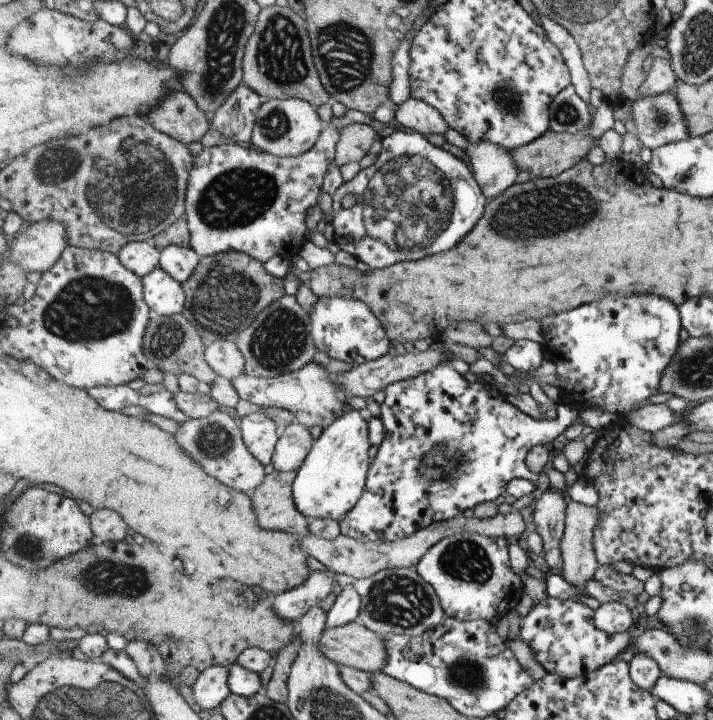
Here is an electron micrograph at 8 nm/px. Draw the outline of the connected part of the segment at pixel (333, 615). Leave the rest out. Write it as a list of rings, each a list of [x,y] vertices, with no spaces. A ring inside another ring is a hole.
[[[354,584],[346,585],[328,612],[326,630],[356,621],[359,618],[361,607],[362,598]]]

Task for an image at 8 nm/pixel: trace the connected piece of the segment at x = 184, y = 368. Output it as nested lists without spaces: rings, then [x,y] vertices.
[[[159,314],[154,315],[143,343],[144,353],[149,360],[149,364],[159,367],[163,372],[175,374],[177,377],[190,374],[200,381],[212,385],[218,374],[207,362],[207,345],[208,342],[201,338],[197,328],[183,314],[177,314],[175,318],[167,318],[167,316]]]

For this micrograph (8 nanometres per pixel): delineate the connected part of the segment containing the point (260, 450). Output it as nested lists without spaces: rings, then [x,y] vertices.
[[[262,410],[239,419],[242,435],[250,451],[264,465],[272,464],[274,452],[280,437],[276,422]]]

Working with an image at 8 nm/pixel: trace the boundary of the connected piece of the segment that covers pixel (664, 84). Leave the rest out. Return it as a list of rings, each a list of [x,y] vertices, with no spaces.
[[[664,53],[659,54],[653,58],[650,72],[641,86],[640,93],[643,97],[663,94],[672,90],[678,82],[679,78],[674,73],[669,56]]]

